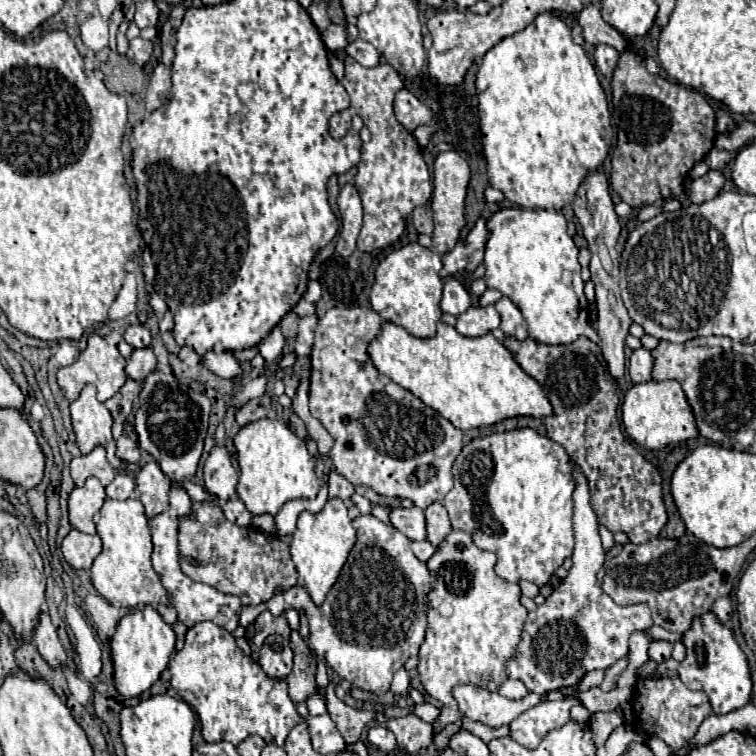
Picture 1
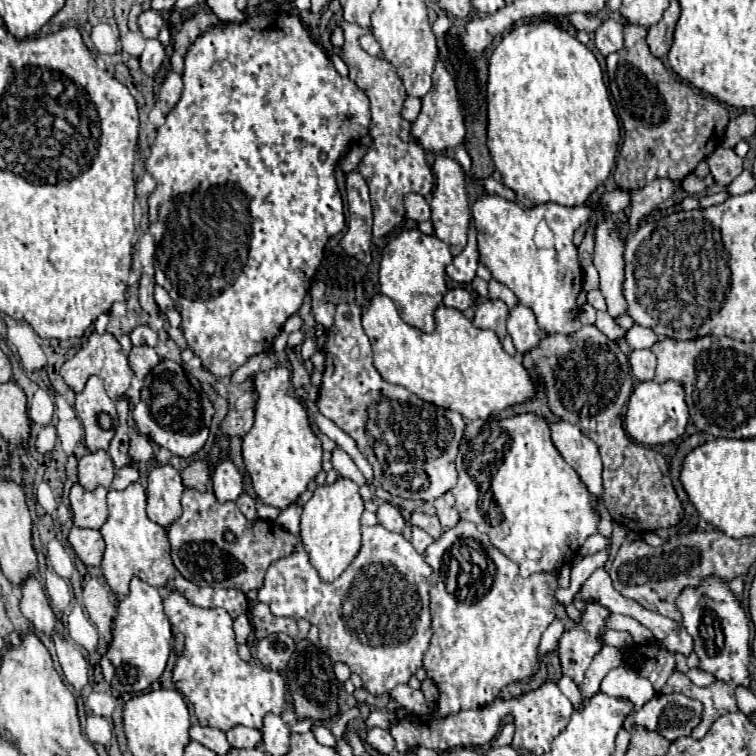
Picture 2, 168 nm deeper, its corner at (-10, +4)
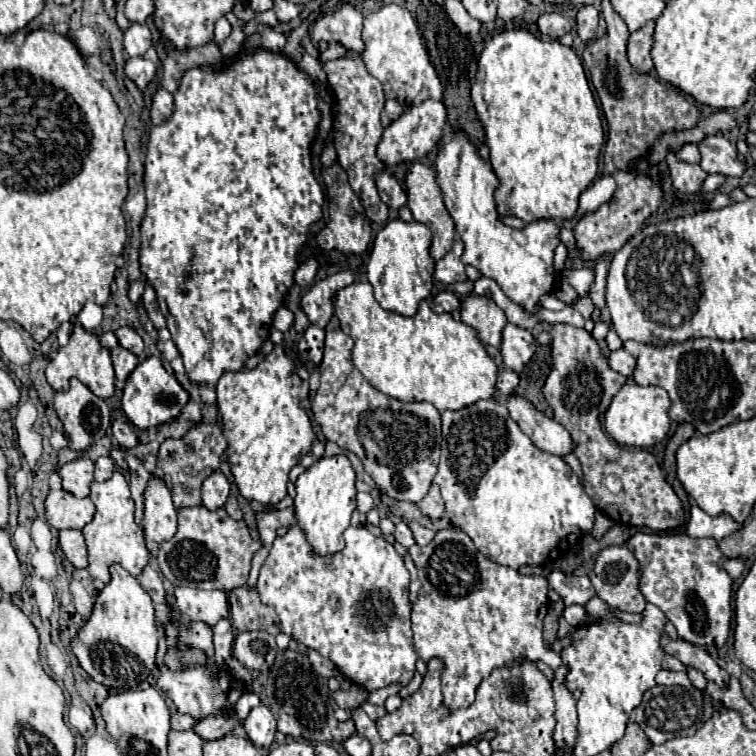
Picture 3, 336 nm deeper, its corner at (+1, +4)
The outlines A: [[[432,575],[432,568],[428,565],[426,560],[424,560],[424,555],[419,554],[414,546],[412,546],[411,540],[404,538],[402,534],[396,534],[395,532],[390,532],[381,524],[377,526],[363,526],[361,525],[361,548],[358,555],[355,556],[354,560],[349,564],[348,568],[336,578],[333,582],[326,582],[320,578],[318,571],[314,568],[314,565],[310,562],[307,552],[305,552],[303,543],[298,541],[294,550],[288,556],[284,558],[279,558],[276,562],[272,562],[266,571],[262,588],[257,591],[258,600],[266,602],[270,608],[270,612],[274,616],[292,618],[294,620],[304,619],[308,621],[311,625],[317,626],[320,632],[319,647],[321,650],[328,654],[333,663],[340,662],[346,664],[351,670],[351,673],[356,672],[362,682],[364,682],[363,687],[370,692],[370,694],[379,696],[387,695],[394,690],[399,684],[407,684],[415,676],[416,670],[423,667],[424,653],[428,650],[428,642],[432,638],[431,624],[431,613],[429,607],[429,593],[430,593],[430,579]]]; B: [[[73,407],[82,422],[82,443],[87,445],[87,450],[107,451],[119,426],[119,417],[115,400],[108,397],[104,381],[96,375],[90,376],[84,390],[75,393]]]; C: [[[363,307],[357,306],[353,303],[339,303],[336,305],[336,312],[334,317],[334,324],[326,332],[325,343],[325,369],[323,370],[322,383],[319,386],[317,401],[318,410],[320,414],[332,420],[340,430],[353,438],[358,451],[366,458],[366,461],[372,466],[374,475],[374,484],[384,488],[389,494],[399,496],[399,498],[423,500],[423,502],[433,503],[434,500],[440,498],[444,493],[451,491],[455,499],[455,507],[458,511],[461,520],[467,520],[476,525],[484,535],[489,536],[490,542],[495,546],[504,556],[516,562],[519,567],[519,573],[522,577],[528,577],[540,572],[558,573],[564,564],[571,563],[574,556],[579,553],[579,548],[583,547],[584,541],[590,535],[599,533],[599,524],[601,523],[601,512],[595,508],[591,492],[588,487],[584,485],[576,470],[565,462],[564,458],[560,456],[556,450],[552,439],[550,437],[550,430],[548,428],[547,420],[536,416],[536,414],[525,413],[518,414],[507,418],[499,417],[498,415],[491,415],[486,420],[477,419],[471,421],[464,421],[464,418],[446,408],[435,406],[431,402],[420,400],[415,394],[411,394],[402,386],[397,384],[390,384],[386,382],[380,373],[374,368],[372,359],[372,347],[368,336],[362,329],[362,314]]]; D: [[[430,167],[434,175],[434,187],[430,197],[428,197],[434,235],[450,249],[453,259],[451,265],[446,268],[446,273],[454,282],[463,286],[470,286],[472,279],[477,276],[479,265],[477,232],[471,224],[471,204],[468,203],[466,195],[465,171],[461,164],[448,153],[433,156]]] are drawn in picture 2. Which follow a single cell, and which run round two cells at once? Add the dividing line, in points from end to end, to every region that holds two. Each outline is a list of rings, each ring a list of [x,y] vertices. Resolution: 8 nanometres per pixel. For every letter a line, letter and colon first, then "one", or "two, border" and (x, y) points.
A: one
B: one
C: two, border (467, 421), (463, 427), (454, 461), (456, 481), (450, 488), (451, 490)
D: two, border (470, 226), (466, 232), (464, 247), (453, 257)

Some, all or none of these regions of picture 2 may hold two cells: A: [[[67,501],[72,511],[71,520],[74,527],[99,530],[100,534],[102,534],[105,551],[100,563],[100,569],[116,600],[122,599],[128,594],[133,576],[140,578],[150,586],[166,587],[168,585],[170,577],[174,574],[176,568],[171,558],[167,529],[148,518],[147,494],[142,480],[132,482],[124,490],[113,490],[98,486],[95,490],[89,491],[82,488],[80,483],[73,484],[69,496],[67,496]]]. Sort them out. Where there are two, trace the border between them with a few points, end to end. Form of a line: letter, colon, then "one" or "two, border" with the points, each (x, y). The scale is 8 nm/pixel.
A: two, border (109, 489), (106, 495), (108, 513), (99, 529)

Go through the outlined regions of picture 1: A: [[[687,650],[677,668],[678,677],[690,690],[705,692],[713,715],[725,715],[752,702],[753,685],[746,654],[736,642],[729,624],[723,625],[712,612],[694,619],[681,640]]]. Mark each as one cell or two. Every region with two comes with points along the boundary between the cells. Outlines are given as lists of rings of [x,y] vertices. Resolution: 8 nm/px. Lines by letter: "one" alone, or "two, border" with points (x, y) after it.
A: one

